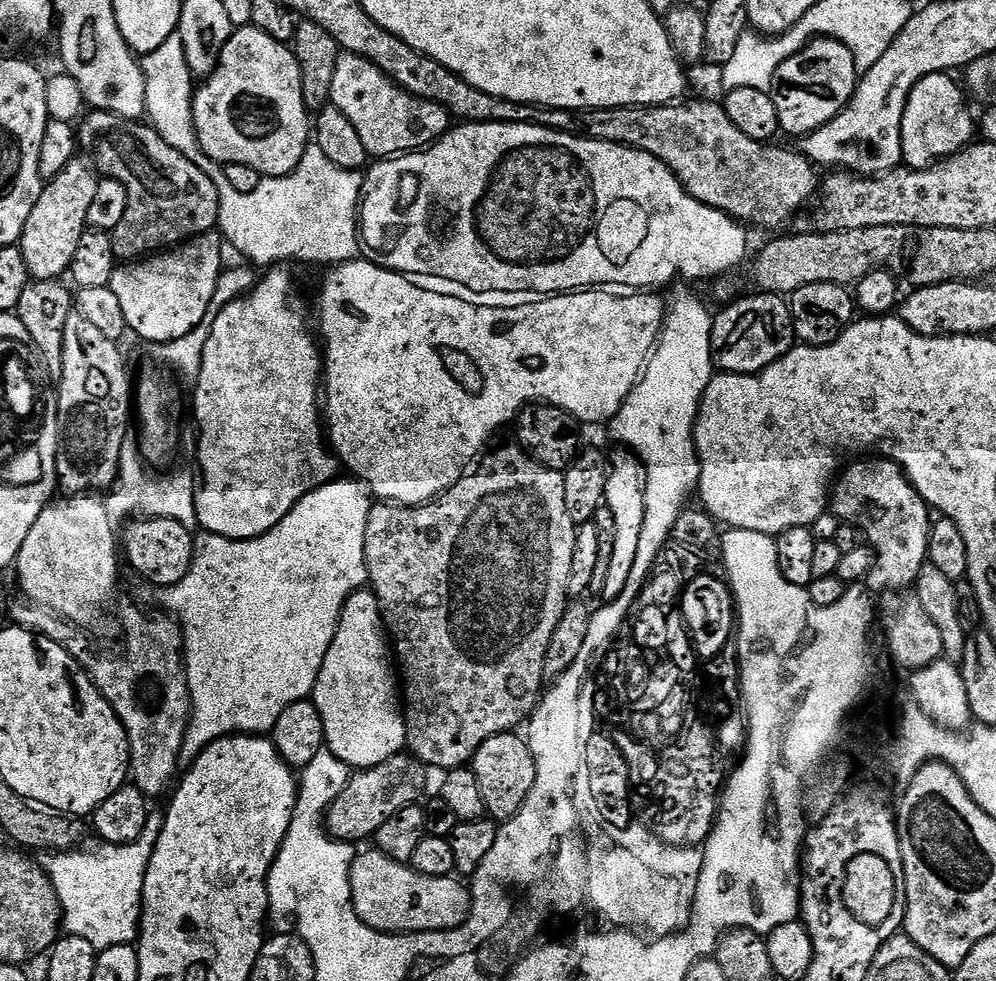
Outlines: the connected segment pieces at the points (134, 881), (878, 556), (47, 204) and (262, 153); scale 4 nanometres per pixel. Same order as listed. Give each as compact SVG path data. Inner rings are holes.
M152 810L148 813L145 829L142 830L139 838L132 843L121 845L105 843L102 846L104 848L94 852L69 850L49 855L46 871L48 877L52 879L53 886L56 887L56 893L60 896L63 931L69 936L86 938L86 942L90 942L97 950L122 946L123 944L135 945L140 934L144 879L157 842L156 810Z
M892 458L880 459L884 460L860 460L857 464L850 465L841 476L839 473L830 492L830 512L837 520L845 524L855 524L863 535L864 532L868 535L867 543L870 545L875 563L878 565L874 576L877 576L882 583L889 584L892 590L908 590L915 585L919 572L924 569L928 559L930 509L920 497L920 492L904 475L904 470L899 463Z
M80 163L68 164L53 180L47 181L37 204L30 210L30 218L18 241L29 277L54 280L63 277L63 272L65 275L72 267L74 250L78 250L78 242L86 230L90 202L94 202L98 183L97 173L89 165L88 169Z
M255 26L233 31L227 44L219 49L216 67L201 84L204 85L201 88L199 85L195 89L192 98L193 122L196 126L197 140L200 143L201 150L212 160L219 161L221 165L241 163L242 166L253 167L254 170L260 172L261 177L290 175L302 162L304 148L310 143L310 116L308 120L308 112L304 109L306 93L302 82L302 74L300 73L300 64L296 61L295 51L291 47L285 46L281 41L275 40L273 36L268 36Z

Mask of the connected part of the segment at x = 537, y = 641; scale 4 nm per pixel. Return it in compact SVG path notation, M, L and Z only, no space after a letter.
M511 447L481 455L475 461L474 467L465 471L453 488L440 493L435 500L430 500L427 504L405 506L391 502L373 503L366 522L368 584L371 591L380 599L380 613L384 616L384 626L394 641L394 652L398 657L398 672L403 684L404 725L408 731L406 748L421 764L432 770L465 767L478 750L478 746L486 742L486 738L519 729L519 724L521 723L521 727L531 717L542 699L542 689L545 687L544 663L550 650L550 638L554 638L554 630L558 630L558 622L570 603L568 583L570 566L574 562L577 525L573 524L566 510L563 491L556 490L545 500L536 500L532 504L532 487L543 482L545 473L533 467L534 462L521 448Z

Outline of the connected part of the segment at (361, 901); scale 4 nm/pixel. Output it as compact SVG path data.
M378 850L371 851L361 851L348 869L352 905L366 926L379 932L407 934L450 932L463 929L469 923L472 894L463 879L455 875L430 878L426 874L418 874L408 864L383 856Z

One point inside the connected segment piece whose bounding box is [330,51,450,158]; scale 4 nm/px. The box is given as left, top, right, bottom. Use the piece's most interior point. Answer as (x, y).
(390, 121)

